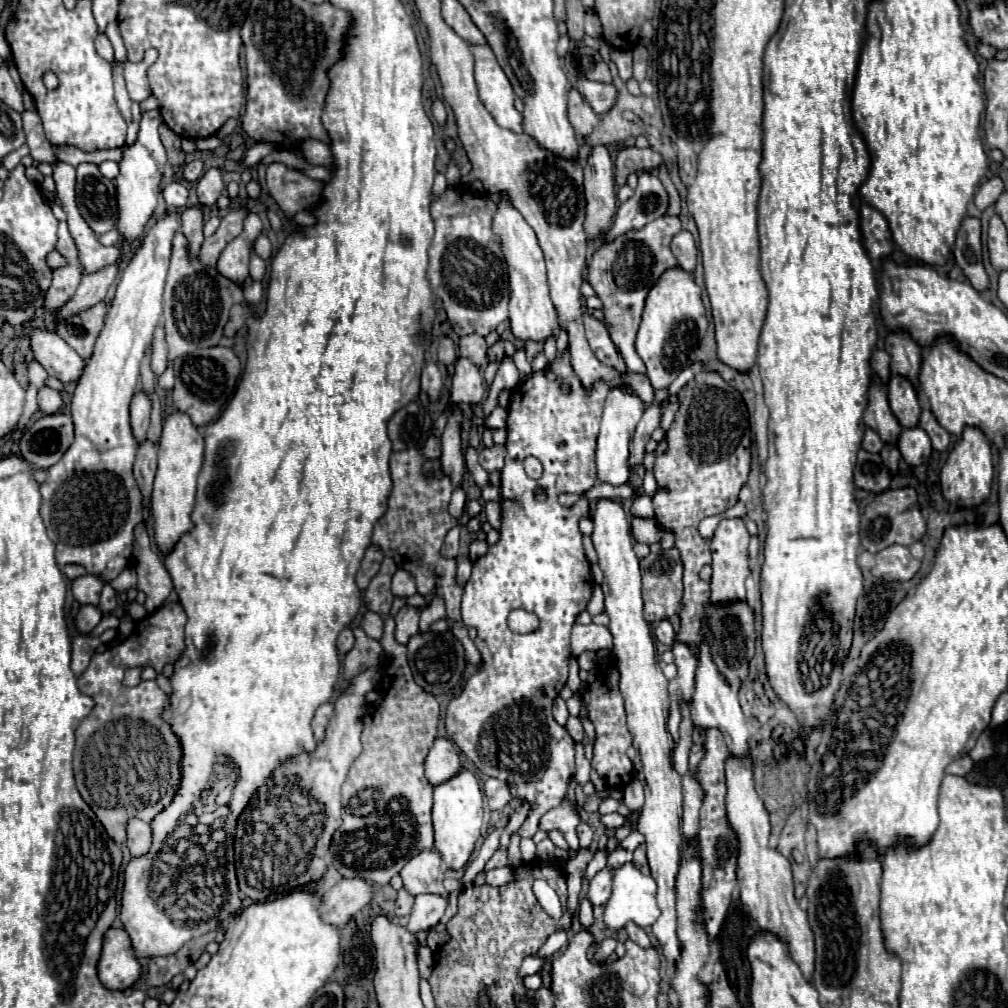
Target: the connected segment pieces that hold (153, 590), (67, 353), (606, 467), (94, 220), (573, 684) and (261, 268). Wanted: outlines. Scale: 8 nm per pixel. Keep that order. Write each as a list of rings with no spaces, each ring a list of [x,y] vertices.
[[[138,524],[134,530],[134,562],[138,574],[136,590],[142,590],[146,594],[144,606],[148,614],[152,614],[170,596],[174,584],[172,576],[162,564],[162,554],[158,550],[152,550],[152,542],[144,524]]]
[[[32,330],[30,334],[32,338],[32,352],[34,358],[44,366],[44,370],[48,372],[48,376],[58,378],[62,384],[78,384],[82,372],[84,372],[84,360],[76,354],[76,350],[72,350],[58,334],[54,334],[52,330]]]
[[[618,386],[610,388],[606,402],[604,402],[604,414],[600,422],[600,434],[598,434],[598,446],[596,446],[596,470],[598,480],[608,482],[612,486],[626,484],[630,478],[630,468],[626,464],[628,460],[628,444],[632,440],[632,434],[636,430],[636,424],[640,422],[640,416],[644,414],[644,402]]]
[[[96,164],[76,166],[76,202],[82,218],[96,234],[104,234],[116,228],[116,188],[112,180],[102,176]]]
[[[572,656],[572,660],[570,660],[570,676],[568,676],[566,686],[568,686],[574,694],[578,694],[578,692],[582,690],[582,680],[578,678],[578,664],[576,664],[574,660],[576,660],[576,658]]]
[[[252,252],[252,256],[250,256],[250,278],[252,280],[262,280],[264,272],[266,272],[264,260]]]

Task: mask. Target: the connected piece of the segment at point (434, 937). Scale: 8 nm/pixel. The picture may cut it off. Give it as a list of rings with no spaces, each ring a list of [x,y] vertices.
[[[442,924],[440,928],[434,928],[430,934],[428,934],[428,946],[430,948],[440,948],[444,942],[448,940],[448,934],[446,934],[446,926]]]

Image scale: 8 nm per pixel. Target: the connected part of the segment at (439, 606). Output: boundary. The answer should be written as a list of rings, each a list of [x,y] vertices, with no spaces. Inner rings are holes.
[[[434,596],[430,606],[426,610],[422,610],[422,614],[420,614],[420,630],[428,632],[428,626],[440,618],[446,618],[446,606],[440,596]]]

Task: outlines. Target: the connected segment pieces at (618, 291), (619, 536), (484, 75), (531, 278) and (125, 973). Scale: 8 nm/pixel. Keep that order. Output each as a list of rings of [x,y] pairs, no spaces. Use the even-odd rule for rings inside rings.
[[[662,216],[654,222],[648,222],[640,230],[626,232],[624,236],[614,238],[612,242],[604,242],[600,250],[594,254],[588,264],[588,282],[604,304],[606,324],[610,326],[610,338],[618,352],[622,354],[626,368],[632,372],[644,372],[644,362],[634,350],[636,332],[640,326],[640,316],[644,310],[644,300],[648,292],[654,288],[656,280],[668,270],[676,266],[676,258],[670,252],[670,242],[676,232],[682,230],[678,216]]]
[[[600,498],[592,508],[592,542],[598,554],[598,564],[604,572],[602,592],[604,608],[610,618],[610,632],[614,636],[614,658],[620,668],[620,690],[626,702],[628,730],[634,738],[634,748],[638,752],[636,778],[644,784],[646,804],[638,816],[636,830],[644,834],[648,846],[648,864],[652,878],[658,884],[658,906],[662,910],[660,918],[652,924],[652,932],[660,942],[664,958],[674,964],[680,956],[680,940],[676,936],[676,896],[674,882],[682,858],[682,834],[680,834],[680,816],[682,816],[682,782],[678,772],[672,768],[672,750],[674,740],[666,730],[670,716],[670,698],[668,698],[668,680],[658,668],[656,646],[650,634],[650,626],[642,616],[642,596],[640,596],[640,568],[638,558],[632,550],[632,532],[628,516],[620,502]]]
[[[470,44],[470,52],[474,56],[474,76],[480,102],[498,126],[522,132],[522,114],[514,108],[516,96],[504,70],[496,62],[492,48],[488,44]]]
[[[500,196],[498,210],[492,222],[494,234],[502,238],[502,250],[508,264],[508,278],[510,278],[510,328],[516,340],[528,342],[546,342],[552,336],[558,336],[558,322],[556,310],[552,306],[548,294],[548,280],[546,280],[546,266],[544,254],[536,242],[534,230],[526,224],[522,214],[504,198]]]
[[[110,928],[104,936],[102,956],[98,960],[100,982],[108,990],[126,990],[142,974],[142,966],[134,954],[130,936],[124,928]]]

